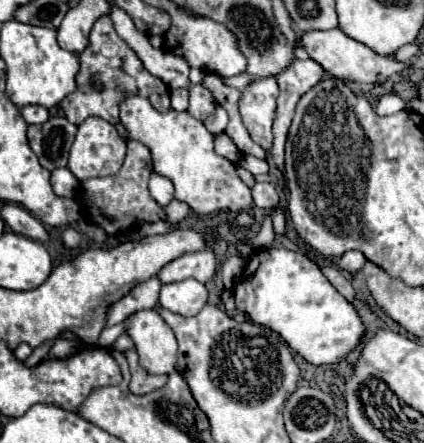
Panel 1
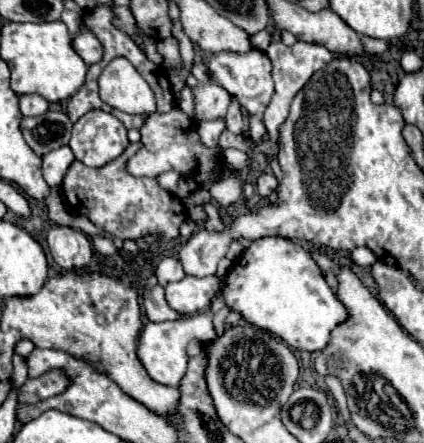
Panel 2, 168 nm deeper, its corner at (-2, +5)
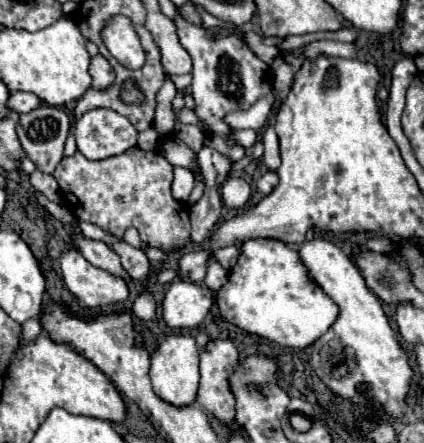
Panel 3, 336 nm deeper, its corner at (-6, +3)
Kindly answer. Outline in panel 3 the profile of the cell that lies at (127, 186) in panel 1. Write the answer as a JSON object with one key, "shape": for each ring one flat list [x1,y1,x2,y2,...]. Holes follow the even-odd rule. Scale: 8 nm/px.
{"shape":[[138,146,100,162,86,160,76,152,74,156,64,158,54,170,68,210,80,220,92,222,116,238,122,238,124,230,134,226,140,232,142,242,164,252,182,248,190,240,190,208,172,196,172,176,174,168,160,152,146,152]]}

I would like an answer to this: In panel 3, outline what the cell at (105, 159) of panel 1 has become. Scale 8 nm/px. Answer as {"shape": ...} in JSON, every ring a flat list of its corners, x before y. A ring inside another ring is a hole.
{"shape":[[96,108,86,112,74,124,74,138,78,150,88,160,104,160,118,156,136,146,138,132,128,118,108,108]]}

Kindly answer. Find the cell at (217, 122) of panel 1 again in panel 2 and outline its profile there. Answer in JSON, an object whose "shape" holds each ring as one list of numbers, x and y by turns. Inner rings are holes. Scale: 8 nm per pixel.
{"shape":[[224,120,196,124,196,130,200,130,200,142,204,142,204,146,212,146,212,148,218,148,218,136,222,134,224,128,226,128]]}

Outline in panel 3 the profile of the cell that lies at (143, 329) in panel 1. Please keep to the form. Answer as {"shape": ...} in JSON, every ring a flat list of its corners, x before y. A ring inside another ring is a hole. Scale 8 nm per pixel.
{"shape":[[170,334,164,340,158,342,158,348,152,354,150,364,150,380,154,386,154,392,176,406,186,406,196,402,196,390,198,390,198,348,190,334]]}

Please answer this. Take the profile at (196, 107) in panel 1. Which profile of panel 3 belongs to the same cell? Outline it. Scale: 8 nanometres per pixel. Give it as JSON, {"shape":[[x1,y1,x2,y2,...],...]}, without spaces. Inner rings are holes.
{"shape":[[268,94,264,98,260,98,254,106,246,108,246,110,232,110,224,116,224,120,230,124,230,128,252,128,252,130,260,130,266,124,266,118,270,114,272,108,272,100,274,94]]}

